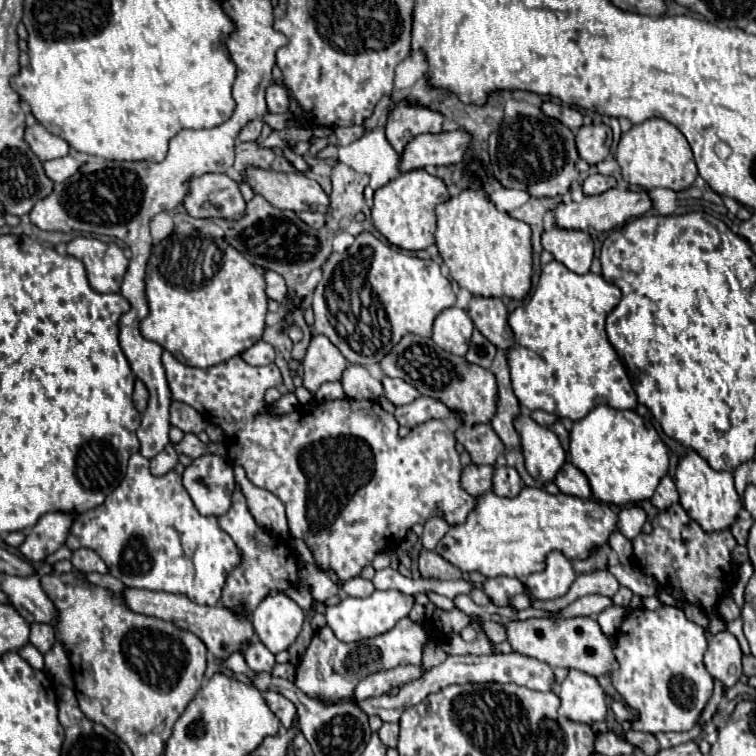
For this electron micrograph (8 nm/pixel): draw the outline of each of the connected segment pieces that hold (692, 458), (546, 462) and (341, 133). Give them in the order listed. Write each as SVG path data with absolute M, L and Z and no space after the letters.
M694 450L686 452L680 460L674 476L680 504L686 508L688 516L696 520L706 532L720 532L730 528L730 524L736 520L738 510L742 508L742 500L734 488L732 472L716 472L708 466L708 462Z
M528 414L516 418L516 430L522 438L522 452L526 458L526 470L538 482L552 482L566 462L558 436L544 426L538 426Z
M350 126L350 128L336 128L334 134L338 140L338 146L348 146L354 140L358 140L364 134L364 130L362 130L362 126Z

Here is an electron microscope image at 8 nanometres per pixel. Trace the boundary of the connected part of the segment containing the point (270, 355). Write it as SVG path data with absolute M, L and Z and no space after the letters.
M260 340L258 344L254 344L246 352L242 352L242 358L252 366L266 366L266 364L274 362L274 348Z

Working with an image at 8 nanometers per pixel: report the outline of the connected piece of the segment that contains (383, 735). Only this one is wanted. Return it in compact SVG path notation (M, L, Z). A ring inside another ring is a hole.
M394 722L394 724L382 724L382 728L378 730L378 736L380 736L380 740L382 740L382 744L384 746L388 746L388 748L396 748L396 744L398 744L398 736L400 736L400 726Z

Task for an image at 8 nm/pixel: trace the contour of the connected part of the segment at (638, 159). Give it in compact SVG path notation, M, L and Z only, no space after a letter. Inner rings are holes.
M650 118L638 126L632 126L626 134L622 134L616 148L616 160L624 180L644 190L662 186L680 192L690 188L698 176L688 140L676 126L672 126L662 118Z

